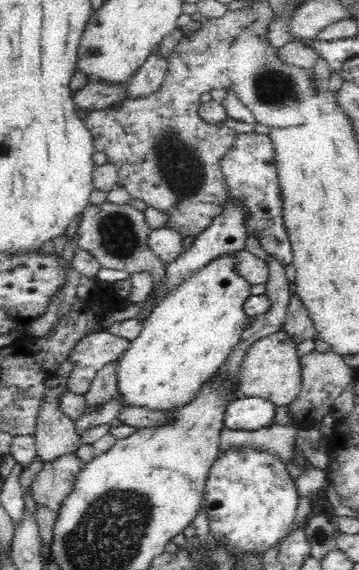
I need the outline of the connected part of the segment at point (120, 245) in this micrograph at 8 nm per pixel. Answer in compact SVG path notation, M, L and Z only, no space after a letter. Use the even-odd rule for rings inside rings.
M105 201L101 204L89 204L82 213L83 218L79 222L79 227L76 231L77 243L79 244L79 249L83 249L88 253L91 253L97 262L102 265L102 267L113 270L123 270L130 275L141 274L144 272L149 272L151 278L153 278L153 288L149 299L144 303L143 311L139 315L139 322L145 322L152 310L156 306L155 301L155 291L159 290L164 279L166 278L166 264L159 259L153 251L151 251L148 245L148 237L151 233L151 229L145 221L144 211L137 210L134 206L129 203L109 203Z

